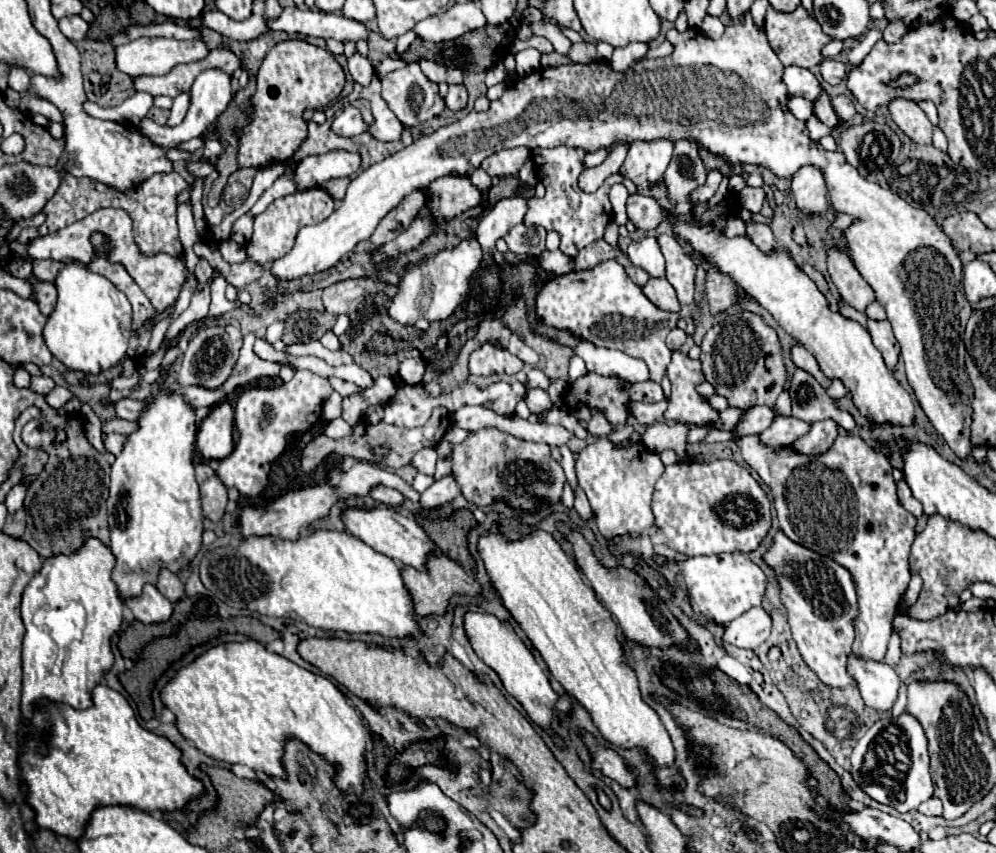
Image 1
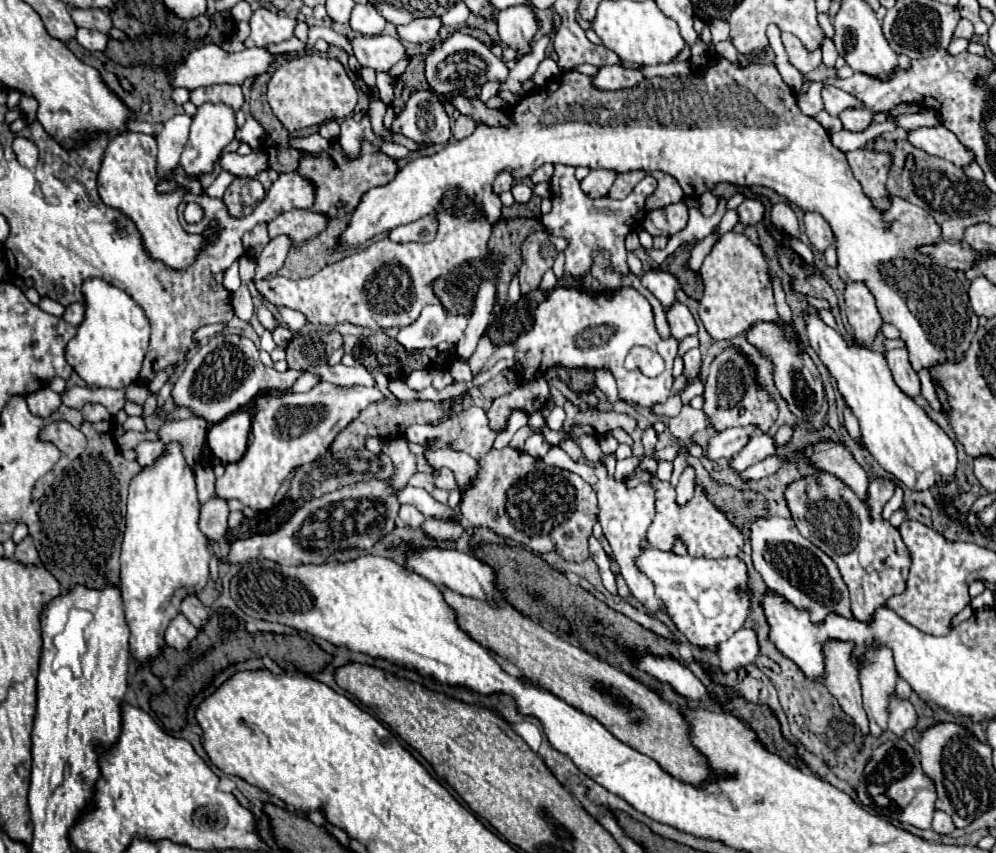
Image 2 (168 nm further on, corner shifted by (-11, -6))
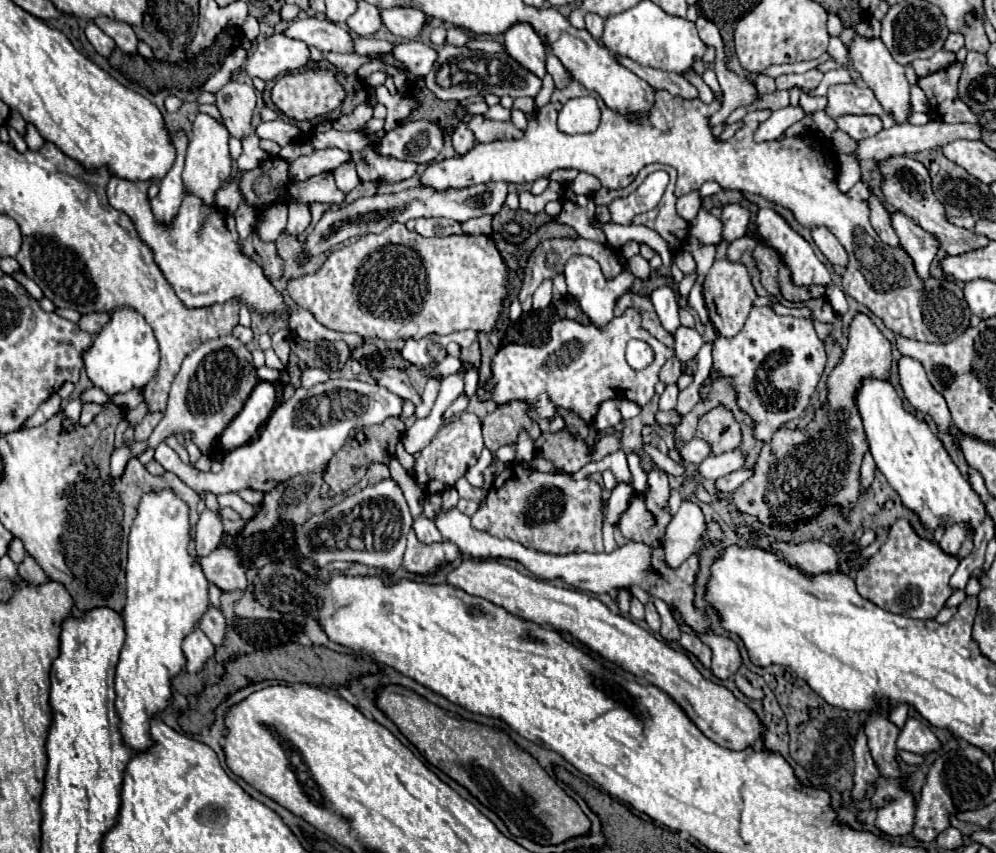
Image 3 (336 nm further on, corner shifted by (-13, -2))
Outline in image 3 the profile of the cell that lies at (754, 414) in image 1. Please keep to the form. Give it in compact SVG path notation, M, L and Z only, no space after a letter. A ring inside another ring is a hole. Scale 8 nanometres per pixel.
M693 438L691 442L687 442L681 450L679 450L679 458L681 458L681 466L689 466L689 464L699 464L701 460L705 460L711 454L711 450L707 448L707 444L703 444L703 440Z

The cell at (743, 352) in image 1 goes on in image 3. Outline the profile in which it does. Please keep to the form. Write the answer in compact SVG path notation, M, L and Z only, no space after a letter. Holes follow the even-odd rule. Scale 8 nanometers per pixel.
M723 406L707 412L699 420L699 428L695 432L697 438L703 438L711 446L711 454L719 456L739 446L741 442L741 430L737 420L731 412L727 412Z

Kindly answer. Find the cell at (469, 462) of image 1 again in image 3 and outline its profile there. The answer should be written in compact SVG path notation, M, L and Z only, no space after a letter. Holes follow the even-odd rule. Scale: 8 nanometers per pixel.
M513 464L497 476L485 504L471 518L471 526L549 554L603 552L599 502L601 488L589 478L573 480L565 474L543 474Z

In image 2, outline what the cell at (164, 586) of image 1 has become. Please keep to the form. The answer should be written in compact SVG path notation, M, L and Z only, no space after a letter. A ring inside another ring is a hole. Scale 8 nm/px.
M189 594L181 600L181 612L187 616L187 620L195 628L201 628L209 618L209 612L205 610L205 606L199 602L199 598L195 594Z

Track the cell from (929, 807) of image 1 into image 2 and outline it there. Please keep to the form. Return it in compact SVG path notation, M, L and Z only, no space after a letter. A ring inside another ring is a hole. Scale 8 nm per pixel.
M937 810L937 812L935 812L935 818L933 818L933 826L931 826L931 828L933 828L935 832L939 832L939 834L949 834L949 832L955 830L951 816L949 816L947 812L943 812L943 810Z

